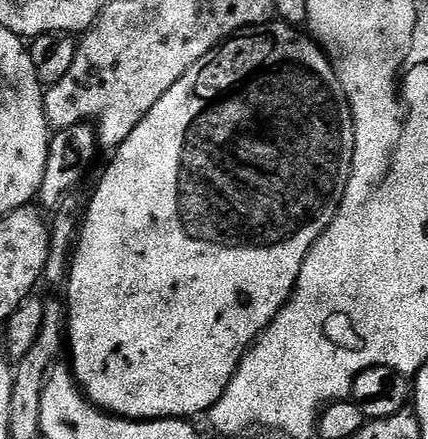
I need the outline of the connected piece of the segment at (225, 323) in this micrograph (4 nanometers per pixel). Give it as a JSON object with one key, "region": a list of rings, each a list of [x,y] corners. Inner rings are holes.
{"region":[[[272,20],[259,27],[255,32],[244,32],[239,36],[229,38],[215,52],[202,56],[202,60],[198,60],[198,64],[194,64],[194,68],[190,68],[190,72],[186,72],[186,76],[182,76],[182,80],[178,80],[178,84],[174,84],[174,88],[170,88],[170,92],[166,92],[166,96],[162,96],[162,100],[158,100],[158,104],[154,104],[154,108],[150,108],[150,112],[142,120],[142,124],[138,124],[138,128],[134,128],[134,132],[130,132],[128,139],[117,146],[111,155],[111,158],[113,157],[112,163],[105,168],[104,175],[101,176],[100,183],[97,184],[96,191],[93,192],[92,199],[88,202],[88,211],[82,214],[82,225],[78,230],[78,241],[74,247],[72,265],[66,283],[66,291],[68,290],[68,298],[66,297],[66,342],[70,347],[70,352],[72,348],[70,365],[76,376],[76,383],[83,390],[85,398],[100,407],[101,410],[107,410],[109,414],[115,414],[117,418],[133,420],[151,420],[154,418],[192,420],[195,419],[195,414],[207,415],[213,404],[222,396],[222,392],[226,392],[226,384],[230,384],[230,380],[234,376],[238,364],[244,359],[248,347],[259,338],[260,333],[274,320],[277,312],[287,304],[310,248],[318,240],[318,236],[322,236],[322,232],[326,232],[326,228],[334,220],[336,209],[339,208],[340,202],[344,198],[344,189],[352,171],[356,125],[352,119],[352,109],[348,107],[348,97],[344,95],[344,89],[340,86],[336,69],[328,61],[328,55],[307,33],[304,35],[299,34],[300,32],[295,26],[289,26],[279,20]]]}

